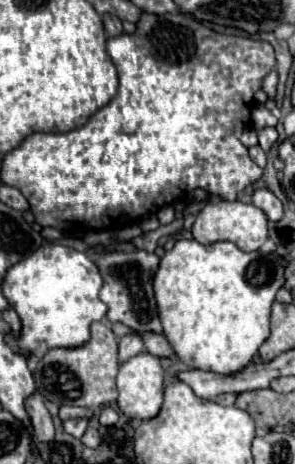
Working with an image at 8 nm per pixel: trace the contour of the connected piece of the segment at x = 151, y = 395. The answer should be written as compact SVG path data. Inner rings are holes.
M137 354L121 364L117 374L117 406L127 418L149 420L163 404L165 372L157 356Z

